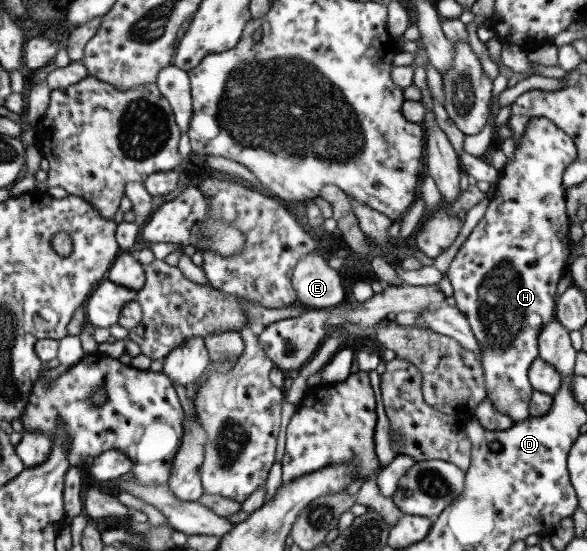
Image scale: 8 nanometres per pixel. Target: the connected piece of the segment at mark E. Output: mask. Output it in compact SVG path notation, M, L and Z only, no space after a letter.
M316 249L294 265L291 285L306 309L329 309L347 299L337 270L326 265Z

